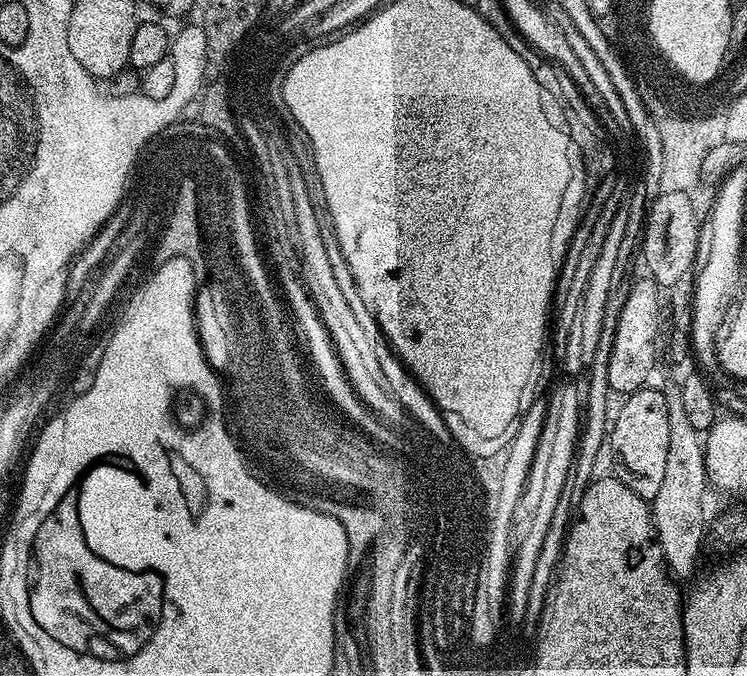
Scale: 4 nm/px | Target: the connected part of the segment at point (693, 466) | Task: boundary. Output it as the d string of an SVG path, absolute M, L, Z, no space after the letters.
M661 381L661 392L666 399L669 415L669 449L666 454L665 477L661 489L650 502L652 524L656 530L656 540L663 552L664 563L669 573L679 581L690 577L695 568L702 544L706 542L708 515L706 516L706 488L710 486L705 468L705 452L702 434L694 429L683 409L683 382Z

